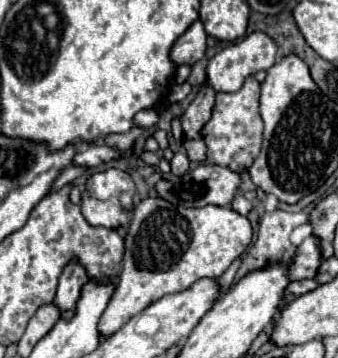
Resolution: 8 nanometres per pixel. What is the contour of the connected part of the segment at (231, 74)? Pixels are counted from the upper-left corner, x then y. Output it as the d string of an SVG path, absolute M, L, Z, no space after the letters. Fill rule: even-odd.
M253 32L247 38L231 44L229 48L215 54L207 64L207 84L215 92L237 92L241 90L247 76L257 74L259 70L269 70L277 60L277 44L263 32Z

